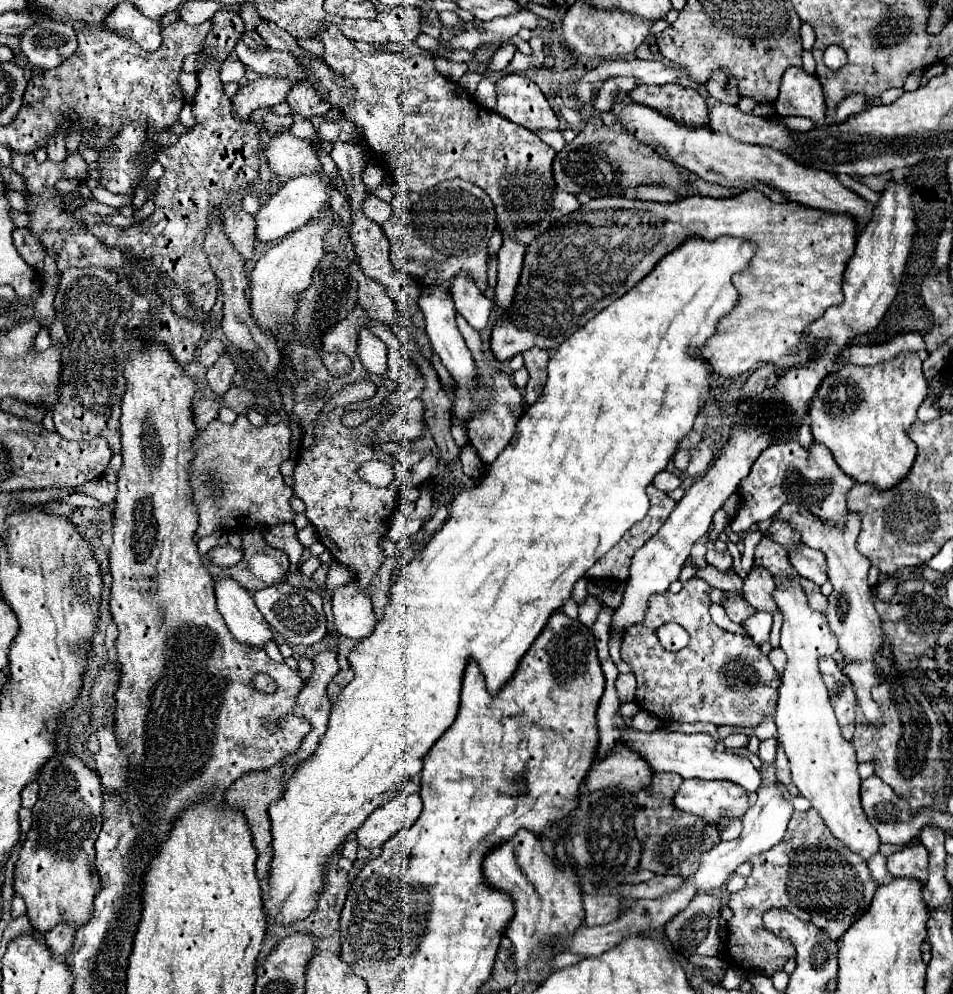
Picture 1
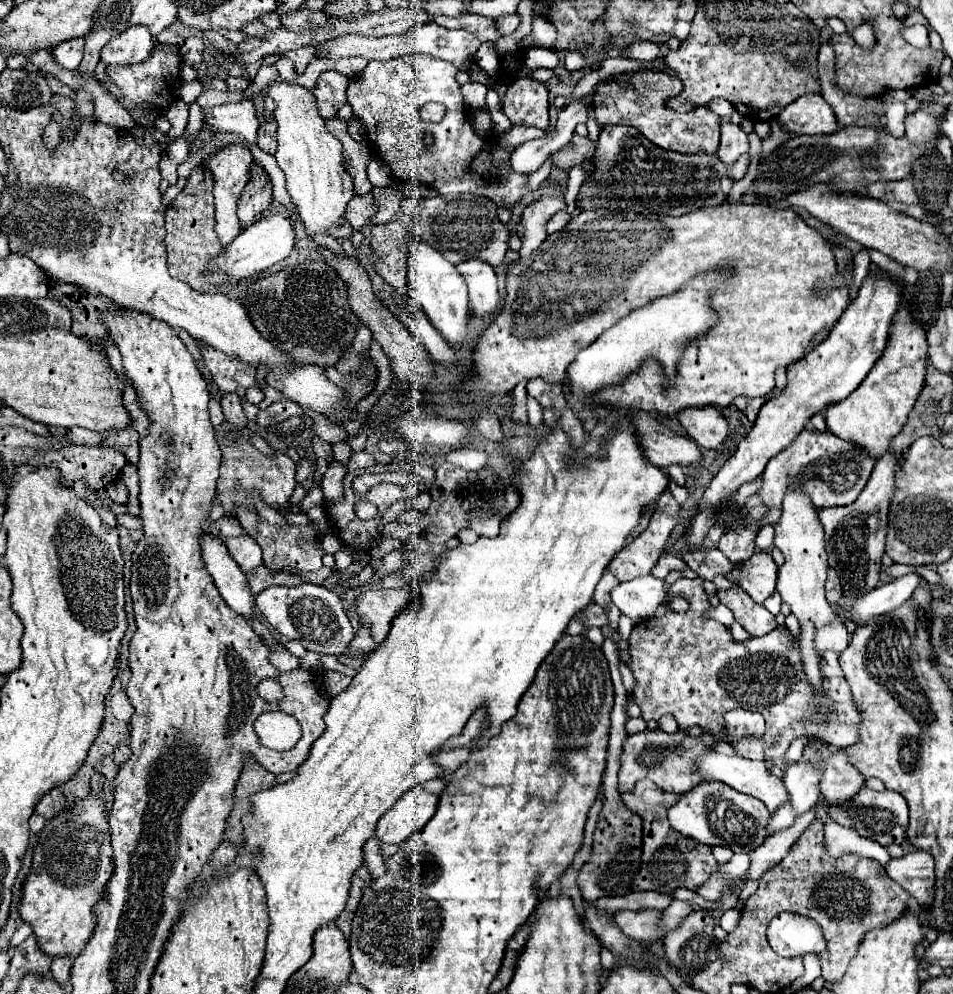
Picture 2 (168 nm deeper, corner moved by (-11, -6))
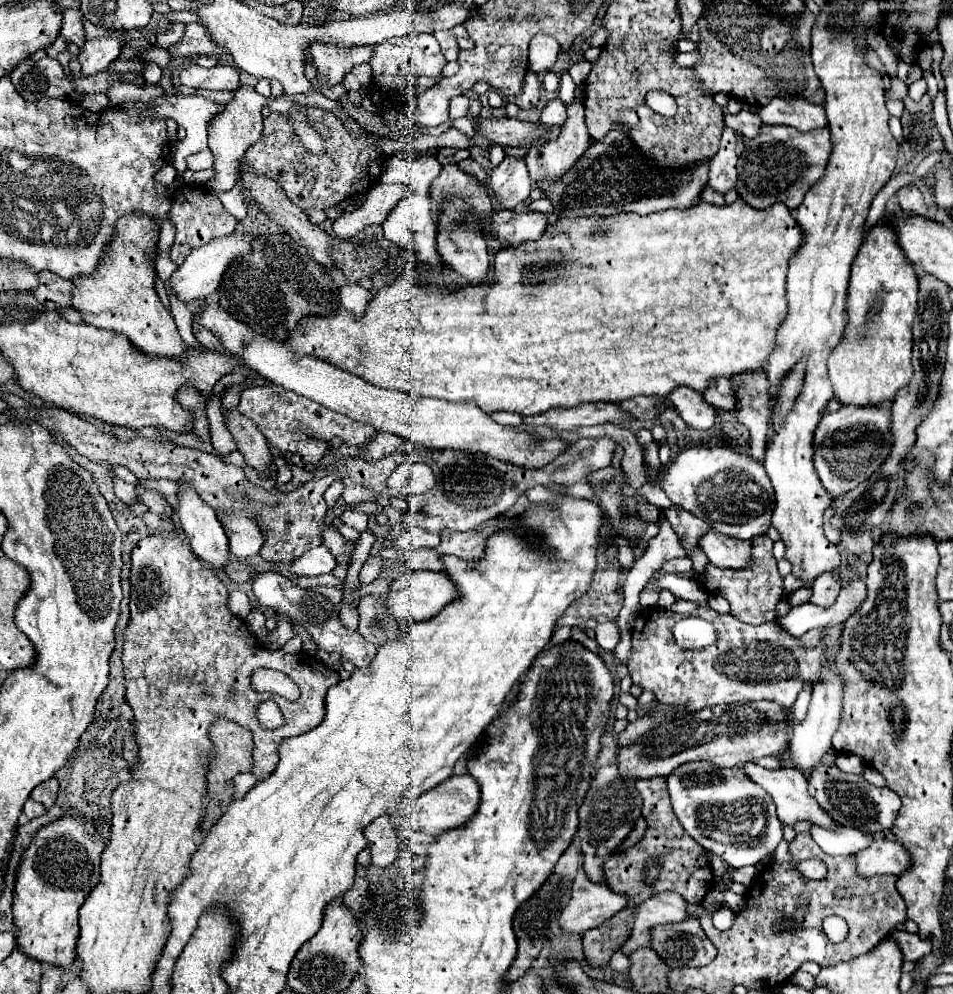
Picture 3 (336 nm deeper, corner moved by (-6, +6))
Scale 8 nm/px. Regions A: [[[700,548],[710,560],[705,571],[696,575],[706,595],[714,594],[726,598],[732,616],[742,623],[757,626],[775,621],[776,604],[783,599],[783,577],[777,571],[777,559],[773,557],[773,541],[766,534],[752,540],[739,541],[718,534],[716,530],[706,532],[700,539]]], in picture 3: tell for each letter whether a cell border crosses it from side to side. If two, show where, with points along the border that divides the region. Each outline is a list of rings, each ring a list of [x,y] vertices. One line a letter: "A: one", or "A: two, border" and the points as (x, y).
A: two, border (751, 540), (752, 560), (745, 569), (722, 568), (711, 563), (709, 564)

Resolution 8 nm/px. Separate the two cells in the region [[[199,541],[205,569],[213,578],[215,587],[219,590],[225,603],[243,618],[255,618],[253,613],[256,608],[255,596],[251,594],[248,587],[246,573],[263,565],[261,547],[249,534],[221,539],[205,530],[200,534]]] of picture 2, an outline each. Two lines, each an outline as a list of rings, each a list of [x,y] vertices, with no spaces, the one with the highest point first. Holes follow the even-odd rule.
[[[205,530],[200,534],[199,541],[205,569],[225,603],[243,618],[255,618],[255,596],[248,587],[246,574],[231,558],[224,540]]]
[[[249,534],[223,539],[231,558],[239,564],[243,573],[263,565],[262,550]]]

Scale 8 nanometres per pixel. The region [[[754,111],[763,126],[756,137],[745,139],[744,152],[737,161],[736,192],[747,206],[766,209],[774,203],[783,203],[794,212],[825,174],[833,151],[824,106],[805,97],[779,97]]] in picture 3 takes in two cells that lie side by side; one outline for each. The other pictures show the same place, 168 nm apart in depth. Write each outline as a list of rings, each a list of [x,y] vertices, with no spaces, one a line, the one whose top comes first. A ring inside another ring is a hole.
[[[805,97],[771,99],[770,103],[754,109],[766,125],[786,125],[801,132],[820,129],[828,124],[823,105],[812,103]]]
[[[763,124],[756,137],[745,139],[744,152],[737,161],[736,192],[747,206],[766,209],[774,203],[783,203],[794,212],[810,188],[825,174],[832,151],[832,138],[827,126],[801,132],[786,125]]]

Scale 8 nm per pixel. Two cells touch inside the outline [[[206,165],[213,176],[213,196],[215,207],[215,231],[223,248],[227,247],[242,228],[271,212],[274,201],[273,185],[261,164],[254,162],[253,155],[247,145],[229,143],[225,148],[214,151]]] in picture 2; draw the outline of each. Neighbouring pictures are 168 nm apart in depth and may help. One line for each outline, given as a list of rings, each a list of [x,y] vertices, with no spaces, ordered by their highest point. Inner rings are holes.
[[[229,143],[225,148],[214,151],[211,159],[206,160],[206,165],[213,176],[213,196],[215,207],[215,231],[223,248],[227,247],[239,232],[242,224],[237,217],[237,201],[241,190],[247,185],[250,178],[250,166],[254,163],[253,155],[247,145]]]
[[[254,162],[250,166],[249,182],[241,190],[237,201],[236,213],[242,228],[253,225],[259,217],[271,212],[273,196],[269,175],[261,164]]]

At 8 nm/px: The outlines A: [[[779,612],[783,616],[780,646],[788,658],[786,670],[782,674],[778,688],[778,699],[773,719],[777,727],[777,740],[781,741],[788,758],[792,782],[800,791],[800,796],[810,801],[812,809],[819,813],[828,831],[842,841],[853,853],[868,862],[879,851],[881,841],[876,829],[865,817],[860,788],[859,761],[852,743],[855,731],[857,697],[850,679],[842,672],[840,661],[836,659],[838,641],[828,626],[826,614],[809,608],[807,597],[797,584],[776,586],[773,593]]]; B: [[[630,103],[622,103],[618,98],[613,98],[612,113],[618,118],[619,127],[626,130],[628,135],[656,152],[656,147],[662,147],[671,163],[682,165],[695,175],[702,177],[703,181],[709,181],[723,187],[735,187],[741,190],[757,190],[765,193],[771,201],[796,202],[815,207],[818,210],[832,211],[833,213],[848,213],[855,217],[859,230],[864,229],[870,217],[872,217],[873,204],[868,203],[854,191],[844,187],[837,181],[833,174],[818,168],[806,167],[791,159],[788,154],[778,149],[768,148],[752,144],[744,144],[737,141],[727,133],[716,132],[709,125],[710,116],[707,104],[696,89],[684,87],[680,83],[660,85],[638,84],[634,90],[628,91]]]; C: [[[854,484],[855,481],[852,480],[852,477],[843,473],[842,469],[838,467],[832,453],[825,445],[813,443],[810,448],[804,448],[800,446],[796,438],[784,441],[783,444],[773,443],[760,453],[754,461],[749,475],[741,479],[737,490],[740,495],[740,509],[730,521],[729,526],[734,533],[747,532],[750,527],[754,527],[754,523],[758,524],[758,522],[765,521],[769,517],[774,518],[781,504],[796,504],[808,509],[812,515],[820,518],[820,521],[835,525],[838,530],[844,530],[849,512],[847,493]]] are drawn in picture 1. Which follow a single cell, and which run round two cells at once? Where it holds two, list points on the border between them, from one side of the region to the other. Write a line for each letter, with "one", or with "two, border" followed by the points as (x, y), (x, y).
A: two, border (834, 655), (821, 656), (817, 664), (840, 732), (851, 742)
B: two, border (632, 101), (655, 108), (683, 124), (708, 124)
C: one

